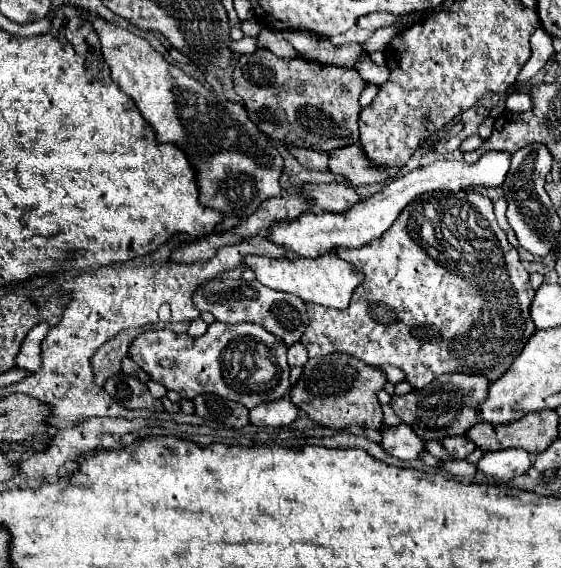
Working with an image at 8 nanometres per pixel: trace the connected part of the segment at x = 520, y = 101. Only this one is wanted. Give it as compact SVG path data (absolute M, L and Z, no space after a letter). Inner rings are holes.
M513 92L511 96L507 96L505 100L505 106L509 112L527 112L533 108L533 102L531 102L531 96L527 92Z

